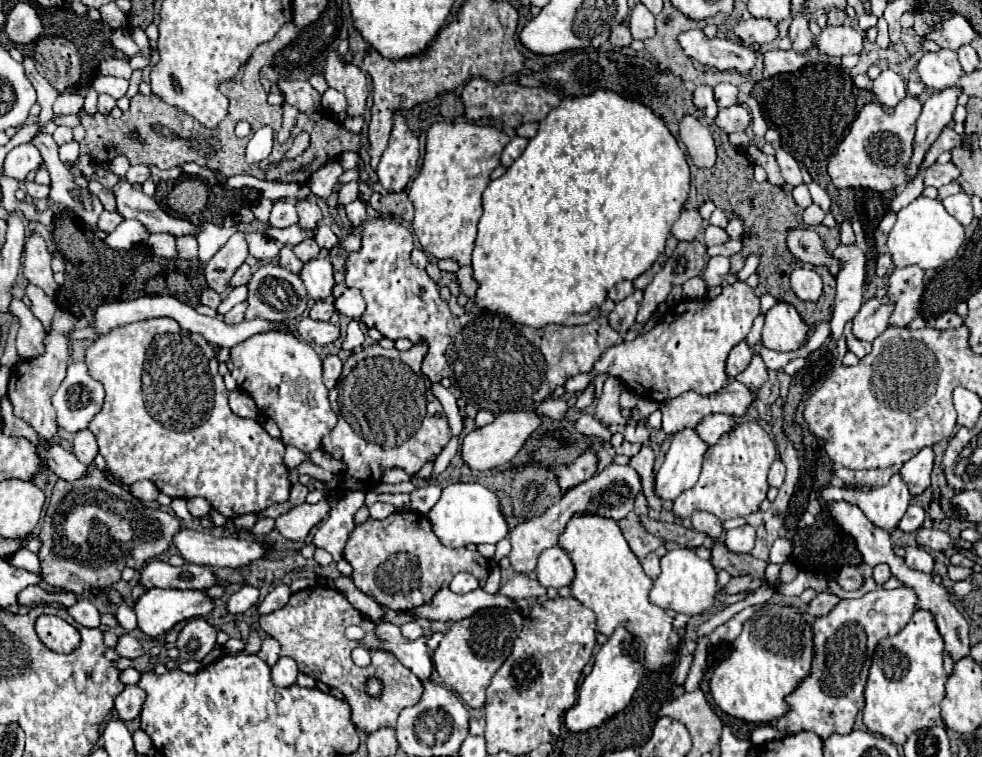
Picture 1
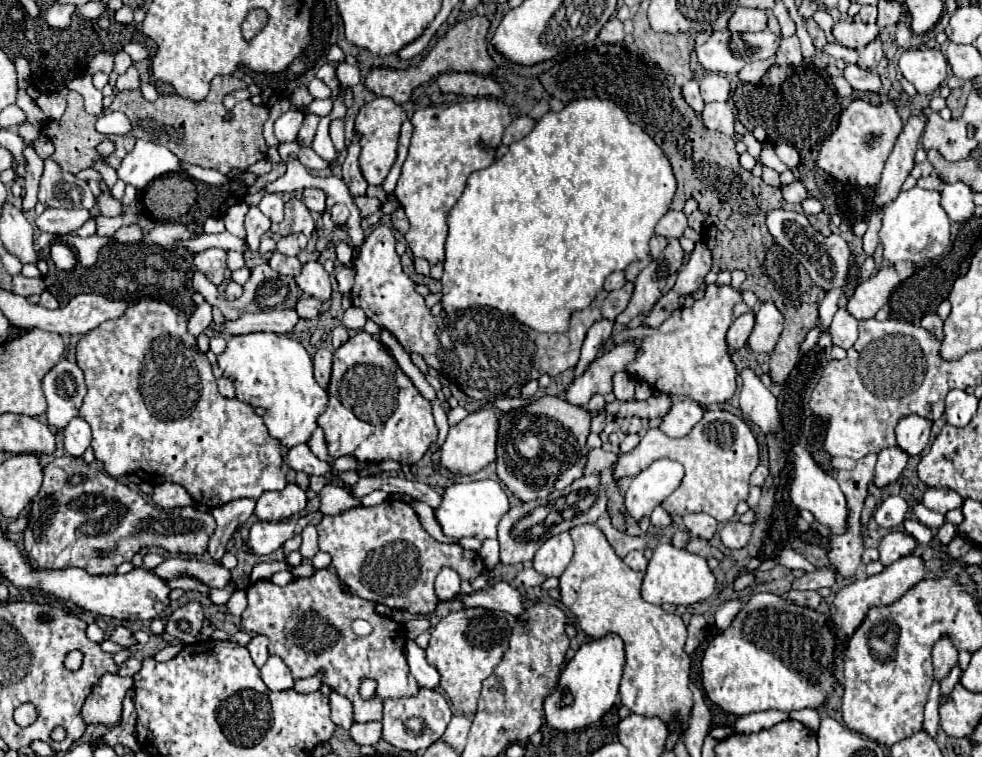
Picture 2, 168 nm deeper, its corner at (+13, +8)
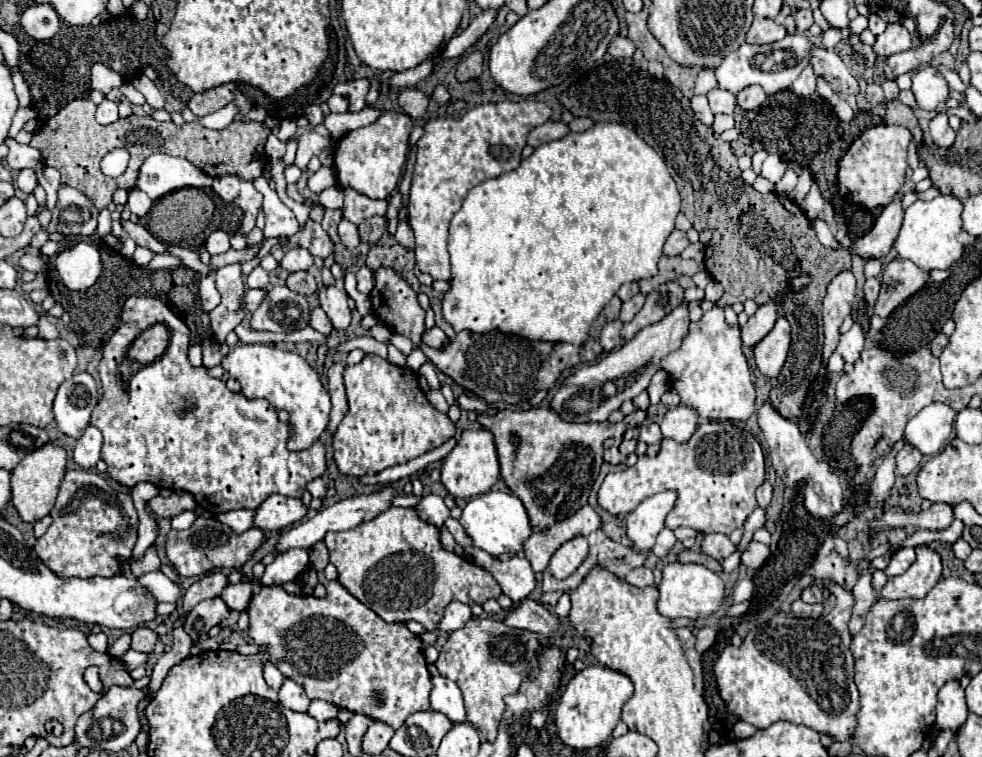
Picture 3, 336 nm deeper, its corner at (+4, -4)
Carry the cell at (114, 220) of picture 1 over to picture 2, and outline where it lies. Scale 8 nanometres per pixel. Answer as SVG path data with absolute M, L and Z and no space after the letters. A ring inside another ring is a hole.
M47 208L41 216L37 216L35 226L41 232L49 234L67 234L71 230L77 230L91 218L89 210L57 210L57 208Z

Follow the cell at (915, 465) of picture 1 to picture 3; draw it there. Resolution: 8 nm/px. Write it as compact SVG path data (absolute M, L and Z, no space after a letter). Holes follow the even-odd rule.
M930 404L918 412L904 430L906 444L918 448L924 456L934 456L946 444L956 412L946 404Z

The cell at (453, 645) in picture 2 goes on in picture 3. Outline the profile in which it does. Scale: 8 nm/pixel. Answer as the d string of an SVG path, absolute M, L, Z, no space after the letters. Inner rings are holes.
M470 618L462 628L450 632L440 650L436 668L442 676L456 682L464 696L466 720L486 738L494 740L504 712L504 696L514 694L518 686L536 672L540 640L530 630L508 628L490 618Z

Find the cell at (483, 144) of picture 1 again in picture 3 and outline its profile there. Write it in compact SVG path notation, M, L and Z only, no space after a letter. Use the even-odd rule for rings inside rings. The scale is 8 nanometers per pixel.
M522 100L522 102L488 102L468 110L462 118L436 118L428 120L424 126L424 136L418 140L416 162L414 162L414 176L410 188L410 202L408 202L408 224L416 236L416 266L420 272L428 272L434 280L450 280L450 258L446 250L448 226L452 216L460 210L462 200L466 198L468 190L478 186L488 178L496 178L504 172L518 168L522 148L526 146L526 132L534 126L544 124L550 118L550 108L536 100Z

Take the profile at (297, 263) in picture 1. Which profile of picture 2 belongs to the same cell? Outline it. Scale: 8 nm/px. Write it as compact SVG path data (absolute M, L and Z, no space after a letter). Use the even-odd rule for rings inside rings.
M273 252L271 260L269 260L269 266L271 266L275 272L285 274L285 276L291 276L291 278L295 278L295 276L301 272L301 268L303 268L303 264L301 264L295 256L289 258L289 256L283 256L283 254L279 254L279 252Z

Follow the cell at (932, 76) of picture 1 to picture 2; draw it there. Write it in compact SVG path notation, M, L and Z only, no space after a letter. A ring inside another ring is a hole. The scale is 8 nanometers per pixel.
M907 50L899 58L899 70L919 94L931 94L947 78L947 60L941 50Z

